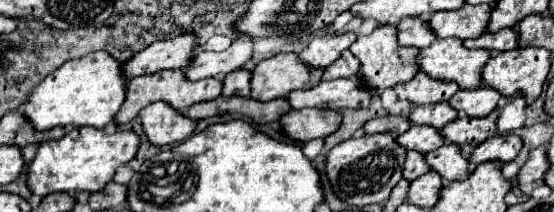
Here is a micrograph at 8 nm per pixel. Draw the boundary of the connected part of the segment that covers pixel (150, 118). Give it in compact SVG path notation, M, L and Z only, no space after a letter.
M156 101L142 109L140 121L144 125L148 139L154 145L170 145L184 141L188 135L192 135L198 123L164 101Z

